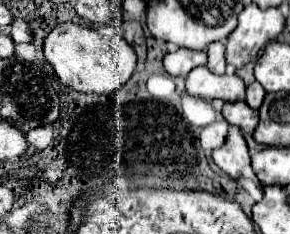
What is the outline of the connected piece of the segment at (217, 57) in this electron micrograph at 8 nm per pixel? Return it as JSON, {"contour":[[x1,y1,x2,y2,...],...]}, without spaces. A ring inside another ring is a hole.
{"contour":[[213,42,209,48,207,48,207,54,209,54,209,62,207,62,207,68,215,74,225,74,225,46,223,42]]}

